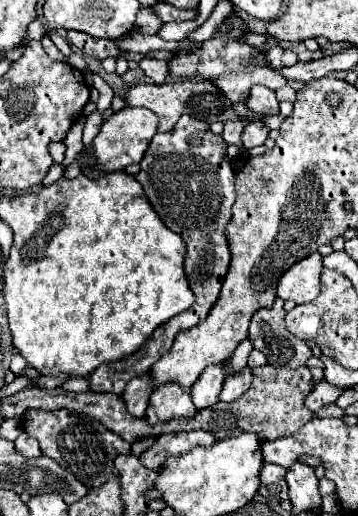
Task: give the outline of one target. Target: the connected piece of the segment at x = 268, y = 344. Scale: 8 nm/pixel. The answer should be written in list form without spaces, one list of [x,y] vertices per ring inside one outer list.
[[[275,299],[273,307],[259,309],[249,325],[249,339],[255,349],[265,353],[273,367],[299,369],[311,357],[311,349],[303,339],[291,335],[285,327],[283,299]]]

